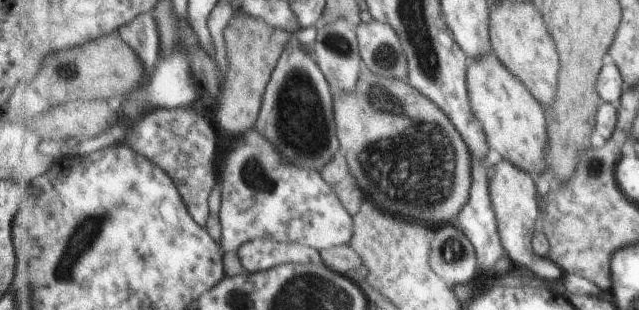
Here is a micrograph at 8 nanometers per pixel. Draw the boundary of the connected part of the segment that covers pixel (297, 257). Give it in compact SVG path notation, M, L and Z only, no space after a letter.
M270 237L246 241L237 250L240 262L248 273L268 270L286 263L321 265L321 251L300 243L280 243Z

